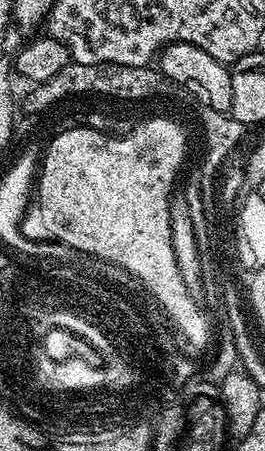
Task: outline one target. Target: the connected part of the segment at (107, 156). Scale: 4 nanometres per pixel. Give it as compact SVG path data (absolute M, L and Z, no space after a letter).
M155 116L144 120L140 126L134 128L128 134L123 136L109 136L107 133L98 130L92 130L88 126L78 126L74 128L74 133L65 135L60 143L48 153L49 167L43 177L40 193L34 197L34 201L27 208L27 214L20 223L21 232L25 237L35 242L60 242L63 246L69 246L73 251L79 251L81 254L89 255L93 258L102 260L115 260L115 262L124 262L128 270L132 270L146 286L152 287L153 293L157 294L161 301L168 305L168 311L171 311L171 319L178 318L186 328L193 341L201 343L204 337L204 318L202 317L202 306L190 296L190 291L186 288L186 283L182 280L182 272L178 268L178 260L174 258L174 240L170 234L170 200L174 193L172 185L176 182L176 177L182 173L184 163L180 161L180 150L184 150L184 137L172 122L163 122L160 116Z

